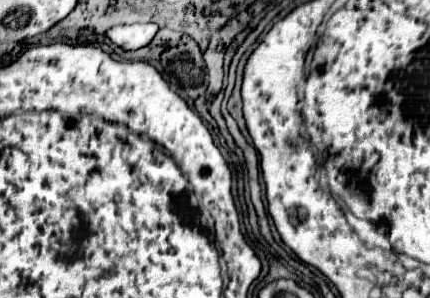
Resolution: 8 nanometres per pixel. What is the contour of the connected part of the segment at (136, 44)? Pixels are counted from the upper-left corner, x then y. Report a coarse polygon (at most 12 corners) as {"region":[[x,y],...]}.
{"region":[[154,23],[118,25],[106,35],[124,51],[146,47]]}

